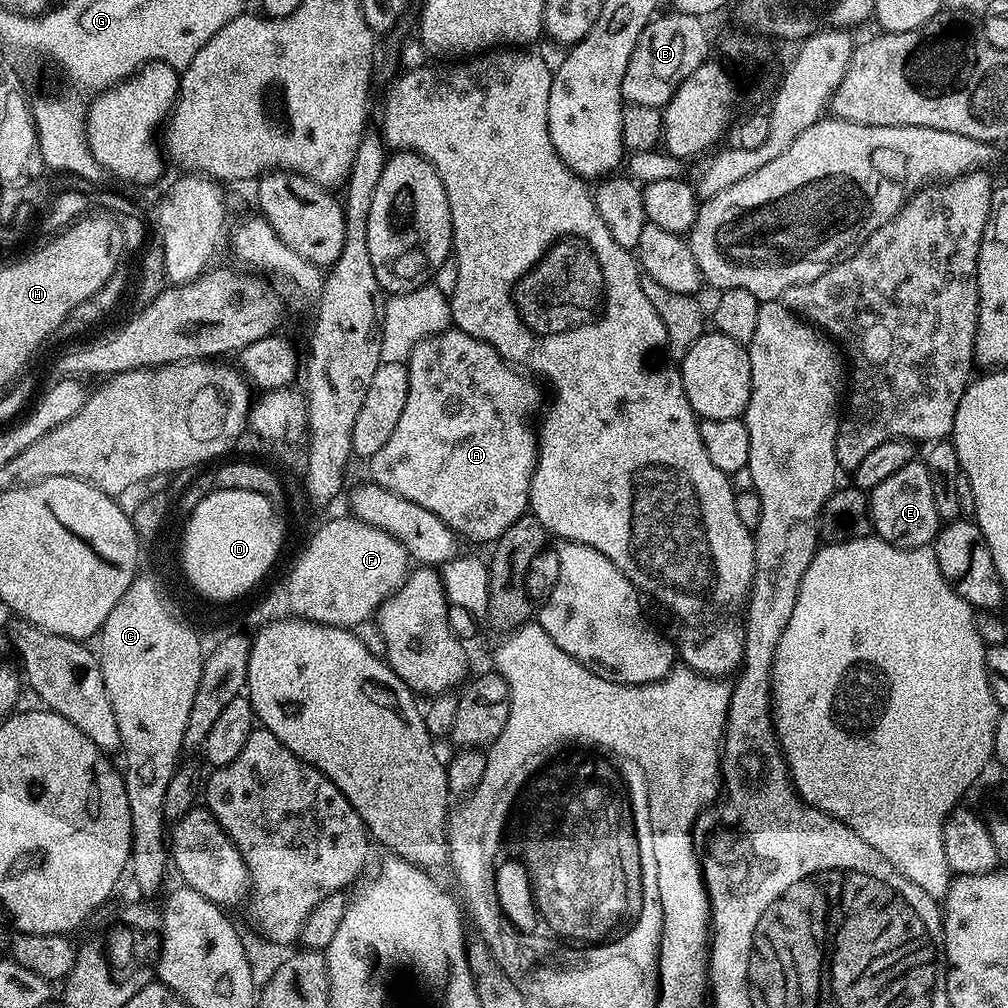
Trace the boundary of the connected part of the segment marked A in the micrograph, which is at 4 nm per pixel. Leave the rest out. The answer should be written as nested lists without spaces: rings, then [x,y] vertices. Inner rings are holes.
[[[455,326],[449,327],[446,332],[438,333],[437,336],[431,336],[418,342],[418,346],[414,346],[406,363],[410,374],[410,394],[406,394],[406,406],[402,409],[402,415],[398,417],[398,426],[394,426],[390,439],[382,445],[382,450],[378,450],[378,454],[370,457],[371,479],[402,498],[410,498],[410,502],[418,502],[418,506],[430,510],[430,514],[438,514],[438,518],[442,518],[442,522],[446,522],[446,526],[450,526],[450,530],[456,533],[457,537],[463,538],[465,541],[467,541],[466,539],[473,540],[476,544],[491,545],[499,536],[506,534],[506,530],[510,530],[510,526],[514,526],[514,522],[521,520],[529,511],[530,486],[538,459],[538,432],[534,424],[532,428],[528,419],[536,411],[538,411],[537,413],[541,411],[540,392],[527,380],[529,377],[523,371],[517,370],[507,360],[503,360],[489,344],[461,332]]]

